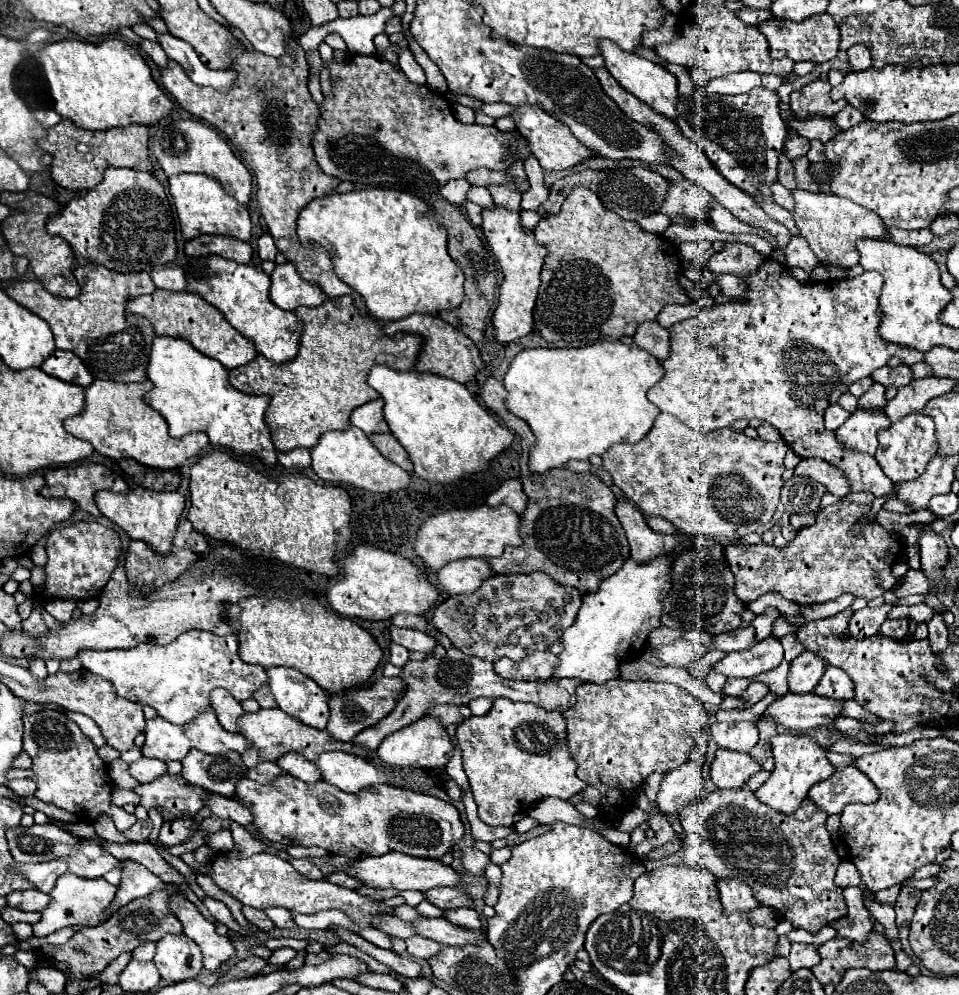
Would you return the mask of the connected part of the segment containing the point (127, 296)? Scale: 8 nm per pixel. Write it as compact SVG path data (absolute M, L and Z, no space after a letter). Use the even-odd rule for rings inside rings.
M94 263L74 269L74 275L78 277L78 283L82 287L82 293L76 299L54 297L38 281L20 281L8 287L6 293L16 303L42 317L54 333L56 347L78 355L96 379L110 379L120 383L146 381L148 353L156 333L148 319L126 315L126 303L144 293L156 291L150 275L116 273L106 269L104 265Z

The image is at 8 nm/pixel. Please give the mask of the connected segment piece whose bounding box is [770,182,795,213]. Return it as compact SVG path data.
M778 182L772 184L770 189L772 191L774 201L790 213L794 213L795 202L791 191L783 187Z

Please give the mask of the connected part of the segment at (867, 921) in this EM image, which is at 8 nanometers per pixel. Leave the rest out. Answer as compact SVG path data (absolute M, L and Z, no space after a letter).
M848 887L844 889L844 901L848 905L848 915L842 919L836 919L832 923L828 923L836 935L858 941L858 943L866 943L870 933L874 931L874 923L862 903L862 889L860 887Z

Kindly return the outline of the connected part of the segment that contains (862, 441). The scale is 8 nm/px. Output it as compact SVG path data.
M856 409L850 419L838 427L836 437L848 447L848 449L858 449L862 453L874 455L876 447L878 447L878 439L876 433L884 427L888 427L890 419L886 413L882 411L864 411L864 409Z

